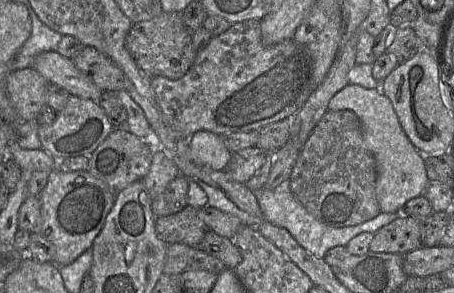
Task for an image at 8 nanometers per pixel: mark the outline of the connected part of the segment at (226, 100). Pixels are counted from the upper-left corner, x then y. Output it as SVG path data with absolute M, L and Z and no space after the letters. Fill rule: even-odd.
M257 19L232 24L222 34L212 37L209 43L197 52L193 65L182 78L170 80L155 76L151 80L164 123L189 139L202 130L220 136L259 131L268 124L292 117L314 90L312 63L305 48L294 38L272 46L264 45L261 39L261 22Z

